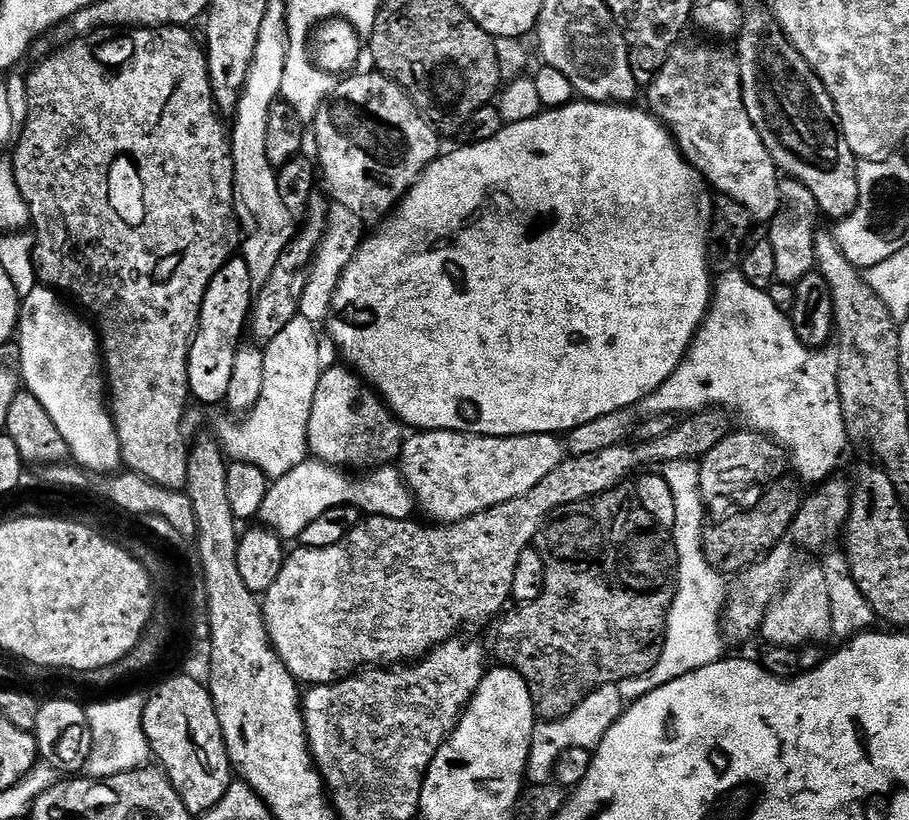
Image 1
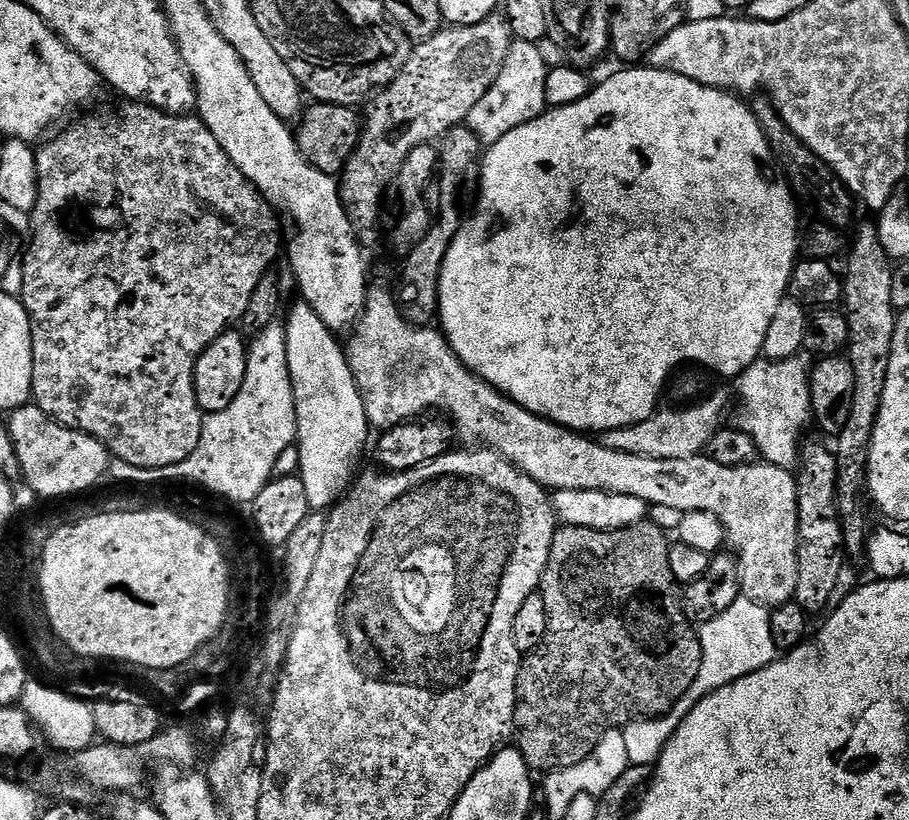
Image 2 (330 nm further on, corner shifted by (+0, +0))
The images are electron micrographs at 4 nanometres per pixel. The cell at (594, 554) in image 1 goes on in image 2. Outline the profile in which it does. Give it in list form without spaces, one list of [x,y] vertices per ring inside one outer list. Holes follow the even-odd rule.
[[[644,519],[634,526],[626,526],[622,530],[590,530],[589,528],[557,527],[554,542],[550,546],[550,558],[546,562],[544,579],[540,582],[539,591],[544,593],[548,629],[544,640],[536,651],[523,657],[520,673],[516,679],[516,723],[514,740],[524,755],[528,767],[540,774],[557,772],[566,766],[578,766],[582,758],[602,742],[602,738],[612,728],[623,729],[631,720],[642,720],[650,716],[666,714],[694,686],[694,678],[698,678],[698,670],[702,670],[702,646],[697,629],[686,618],[681,585],[676,583],[674,570],[670,570],[670,540],[664,529],[653,524],[651,519]]]

